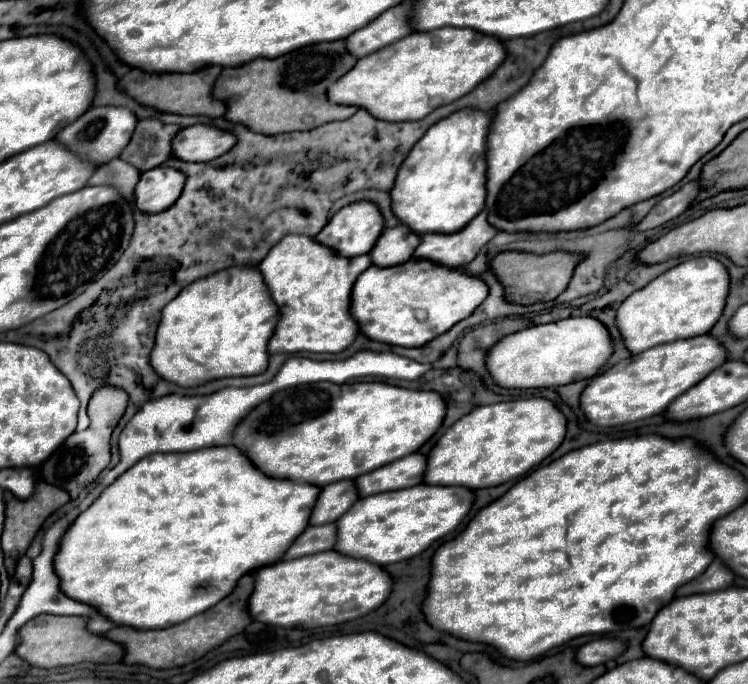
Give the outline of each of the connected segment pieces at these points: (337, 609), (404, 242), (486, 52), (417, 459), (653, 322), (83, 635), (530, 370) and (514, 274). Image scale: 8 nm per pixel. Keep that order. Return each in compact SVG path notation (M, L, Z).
M326 550L262 568L250 596L250 614L258 622L284 628L316 628L348 622L384 604L392 592L392 576L378 564Z
M398 224L382 232L368 256L372 258L372 264L378 268L398 266L410 260L410 252L414 252L414 244L418 244L418 240L420 236L414 236L414 232L406 232L406 228Z
M438 28L434 32L414 32L378 52L372 52L366 58L360 58L356 66L346 76L342 76L334 88L330 88L328 96L334 102L366 108L368 112L374 112L374 116L380 116L380 120L420 120L434 108L446 106L472 92L482 80L490 78L490 74L498 70L504 58L506 48L496 36L486 36L482 32L474 32L472 28Z
M414 452L410 456L404 456L402 460L390 462L374 472L368 472L366 476L360 476L356 480L360 496L372 496L388 490L402 490L416 486L424 482L426 474L426 456L420 452Z
M694 256L654 278L648 286L628 296L618 308L616 322L632 354L658 344L710 332L718 322L730 292L730 274L714 256Z
M40 614L26 622L20 630L22 644L16 648L16 654L20 658L26 658L32 666L40 668L54 668L54 666L66 666L66 664L78 664L84 660L112 664L120 662L126 654L122 644L116 644L108 640L102 634L94 634L86 628L86 618L82 616L52 616L52 614Z
M592 316L566 318L510 334L490 348L488 370L504 388L558 388L570 382L594 378L614 354L608 328Z
M502 252L492 260L490 268L500 280L500 284L504 286L506 302L530 306L536 302L554 300L560 292L564 292L576 264L578 264L578 256L566 254L566 252L552 252L544 256L524 254L524 252Z

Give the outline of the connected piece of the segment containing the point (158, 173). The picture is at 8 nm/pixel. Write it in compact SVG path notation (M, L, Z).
M158 166L140 176L136 186L136 206L144 212L162 212L174 204L186 182L186 174L170 168Z

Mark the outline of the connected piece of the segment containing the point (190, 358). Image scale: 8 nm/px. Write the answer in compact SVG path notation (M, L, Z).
M228 268L226 272L218 272L218 274L212 274L208 278L202 278L202 280L196 280L194 284L186 286L164 310L162 310L162 320L160 320L160 326L158 326L158 332L156 332L156 344L150 352L150 364L154 368L154 372L158 376L162 376L164 380L172 382L172 384L178 384L182 388L192 388L194 386L194 380L196 380L196 386L200 384L206 384L206 382L212 382L212 380L218 380L218 378L230 378L230 376L254 376L254 374L262 374L268 366L268 352L266 352L266 344L274 332L274 326L278 322L278 308L276 304L270 300L270 294L268 294L268 288L266 284L262 282L262 276L256 268Z

